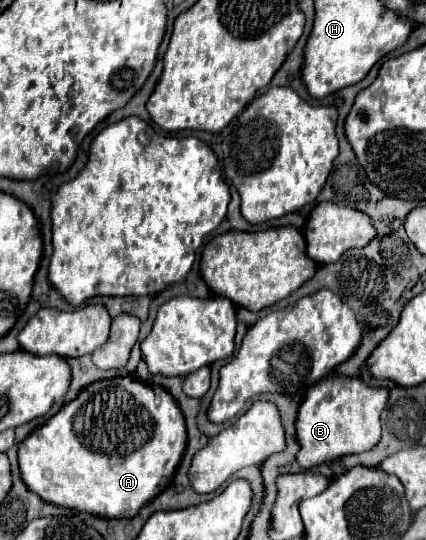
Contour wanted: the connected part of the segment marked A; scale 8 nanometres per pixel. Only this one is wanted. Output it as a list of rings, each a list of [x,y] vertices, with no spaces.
[[[126,375],[100,379],[84,387],[74,401],[64,405],[48,423],[34,429],[20,443],[18,461],[26,487],[46,503],[108,519],[132,519],[140,507],[158,497],[160,491],[172,483],[184,449],[186,423],[176,399],[158,385],[144,385]]]

